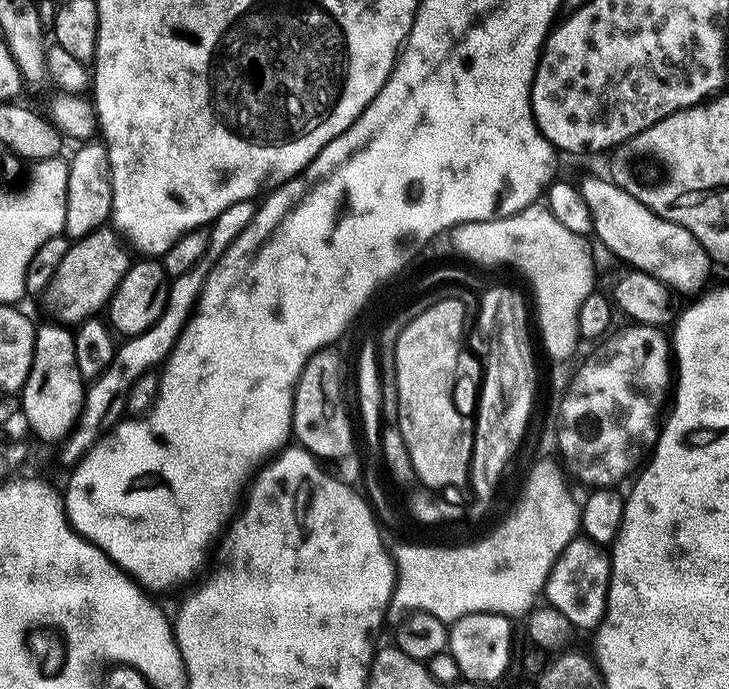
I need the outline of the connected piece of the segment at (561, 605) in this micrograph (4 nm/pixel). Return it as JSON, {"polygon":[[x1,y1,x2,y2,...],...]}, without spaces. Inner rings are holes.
{"polygon":[[586,538,571,540,556,559,556,565,544,584,543,595,546,600,548,596,547,603,576,628,599,628,604,611,608,608,608,582,612,579,612,565,609,557,600,552,603,551]]}

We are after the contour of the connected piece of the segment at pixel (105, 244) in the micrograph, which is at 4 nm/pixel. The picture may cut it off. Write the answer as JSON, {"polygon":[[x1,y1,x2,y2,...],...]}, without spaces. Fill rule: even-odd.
{"polygon":[[103,226,80,239,73,239,68,245,66,258,62,258,58,266,58,274,42,297,43,303,48,303,49,310,56,315,53,317,65,326,75,326,81,320,103,313,128,269,130,257,127,251,121,233,112,226]]}

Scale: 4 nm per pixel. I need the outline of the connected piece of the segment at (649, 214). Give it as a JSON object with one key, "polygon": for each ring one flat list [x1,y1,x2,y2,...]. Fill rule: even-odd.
{"polygon":[[588,176,578,184,581,198,585,200,592,219,592,232,629,269,645,272,658,278,669,289,697,293,700,289,700,275,709,253,696,241,694,234,642,206,638,198,626,194,611,180,600,176]]}

